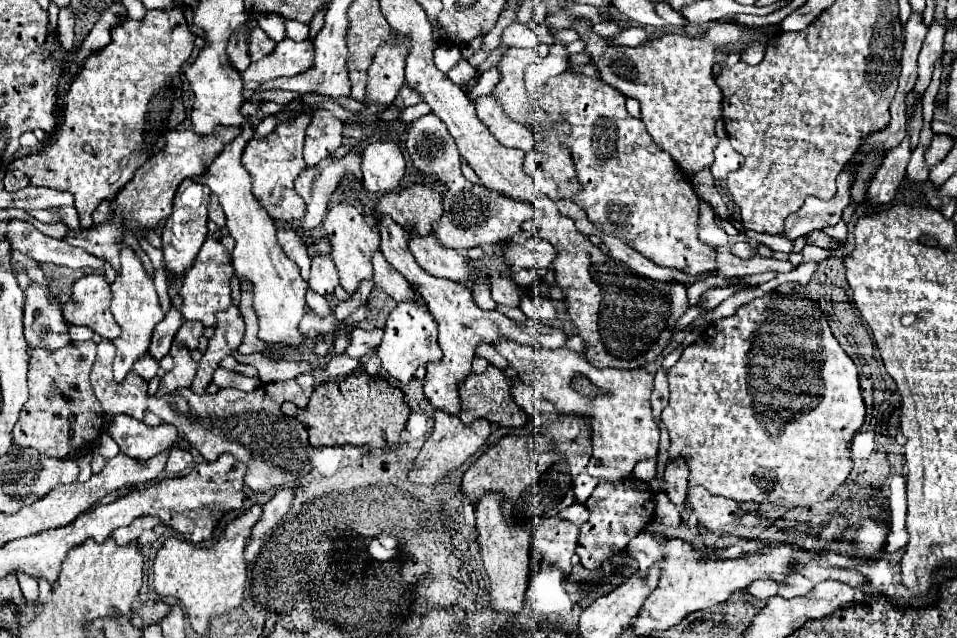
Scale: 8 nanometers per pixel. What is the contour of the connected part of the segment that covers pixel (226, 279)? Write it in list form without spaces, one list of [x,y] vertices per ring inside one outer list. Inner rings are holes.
[[[208,237],[192,265],[192,269],[184,275],[184,285],[180,289],[180,295],[184,299],[182,305],[182,315],[186,321],[198,319],[202,321],[206,327],[214,327],[216,317],[214,313],[218,311],[226,311],[226,307],[230,307],[232,297],[230,297],[230,279],[234,275],[234,269],[230,265],[230,255],[226,251],[226,247],[218,241]]]

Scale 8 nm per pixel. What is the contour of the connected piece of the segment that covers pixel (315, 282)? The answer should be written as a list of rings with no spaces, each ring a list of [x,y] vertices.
[[[318,255],[312,259],[312,275],[308,283],[320,295],[334,293],[334,287],[338,285],[338,269],[334,269],[330,255]]]

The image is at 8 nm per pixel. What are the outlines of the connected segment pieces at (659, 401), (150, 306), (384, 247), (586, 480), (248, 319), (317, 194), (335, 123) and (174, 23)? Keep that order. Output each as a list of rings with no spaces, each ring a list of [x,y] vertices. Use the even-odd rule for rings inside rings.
[[[660,367],[654,375],[654,389],[652,389],[652,413],[654,413],[656,421],[660,419],[660,413],[668,403],[668,391],[670,391],[670,387],[666,381],[666,369]]]
[[[122,247],[120,261],[122,261],[120,273],[116,275],[116,281],[112,283],[112,291],[114,291],[112,315],[122,329],[122,335],[118,339],[114,339],[114,345],[116,345],[114,379],[116,381],[122,381],[128,375],[128,371],[132,369],[132,363],[148,351],[152,331],[164,319],[164,311],[160,307],[160,299],[158,299],[158,293],[156,293],[156,287],[154,287],[154,279],[146,273],[136,251],[132,247]]]
[[[372,213],[372,217],[376,219],[376,229],[380,233],[380,251],[384,253],[384,257],[388,259],[388,263],[400,271],[408,281],[412,281],[424,301],[430,305],[430,311],[434,313],[436,321],[438,321],[438,343],[440,349],[444,353],[440,363],[430,363],[426,365],[426,383],[424,383],[424,395],[426,399],[436,407],[442,409],[446,413],[458,415],[460,411],[460,399],[458,399],[458,381],[462,381],[462,377],[466,377],[470,373],[472,367],[472,359],[476,357],[476,347],[482,343],[492,343],[496,345],[498,341],[502,341],[502,337],[506,337],[506,341],[514,341],[514,343],[522,343],[522,345],[532,345],[538,349],[556,349],[562,347],[566,341],[566,333],[562,329],[552,329],[544,323],[536,323],[534,319],[526,319],[524,323],[512,321],[506,315],[502,315],[500,311],[482,311],[474,299],[472,293],[466,285],[458,285],[454,281],[446,281],[446,279],[438,279],[438,277],[430,277],[428,273],[424,273],[424,269],[414,261],[412,253],[406,247],[406,235],[404,229],[398,227],[396,221],[390,221],[390,217],[378,217],[376,213]]]
[[[583,470],[578,477],[576,477],[576,481],[574,481],[574,497],[576,497],[576,501],[588,499],[590,493],[596,489],[598,483],[602,483],[602,481],[590,477],[590,475],[586,473],[586,470]]]
[[[238,277],[240,279],[240,313],[244,317],[244,323],[246,323],[246,333],[244,333],[244,341],[242,345],[238,347],[240,353],[258,353],[262,349],[266,349],[266,343],[258,339],[258,317],[256,317],[256,311],[252,307],[252,283],[246,281],[244,277]]]
[[[350,147],[350,151],[342,157],[342,159],[332,159],[330,161],[322,161],[322,165],[318,165],[318,169],[310,169],[306,167],[294,181],[294,189],[296,193],[304,199],[306,203],[306,215],[302,217],[302,221],[274,221],[280,229],[286,231],[294,231],[294,233],[302,233],[302,231],[312,231],[314,227],[318,227],[328,211],[328,203],[330,203],[330,195],[336,191],[338,183],[342,181],[342,177],[346,173],[352,173],[356,177],[360,177],[360,163],[362,163],[362,153],[356,147]]]
[[[314,109],[310,117],[310,125],[306,129],[306,141],[304,141],[304,159],[306,165],[316,165],[322,159],[330,157],[334,149],[342,145],[342,121],[326,111],[326,109]]]
[[[186,5],[172,9],[150,9],[146,11],[144,19],[134,21],[126,17],[126,21],[122,21],[122,25],[110,33],[110,45],[106,45],[102,53],[88,57],[86,65],[82,65],[82,73],[78,73],[78,77],[72,81],[66,95],[64,123],[58,131],[58,137],[42,151],[18,157],[8,165],[4,177],[6,191],[16,191],[26,185],[42,185],[58,191],[68,191],[74,195],[74,207],[80,215],[82,227],[92,227],[94,209],[104,199],[112,199],[132,179],[134,171],[148,157],[162,149],[164,135],[186,117],[180,69],[192,55],[196,35],[188,29],[184,9]]]

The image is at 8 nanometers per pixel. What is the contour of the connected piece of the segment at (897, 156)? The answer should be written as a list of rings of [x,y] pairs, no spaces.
[[[908,131],[904,141],[886,153],[882,167],[876,171],[876,175],[868,187],[868,195],[866,195],[870,199],[870,203],[886,205],[894,199],[896,187],[906,173],[910,155],[912,155],[912,147],[910,147],[910,131]]]

